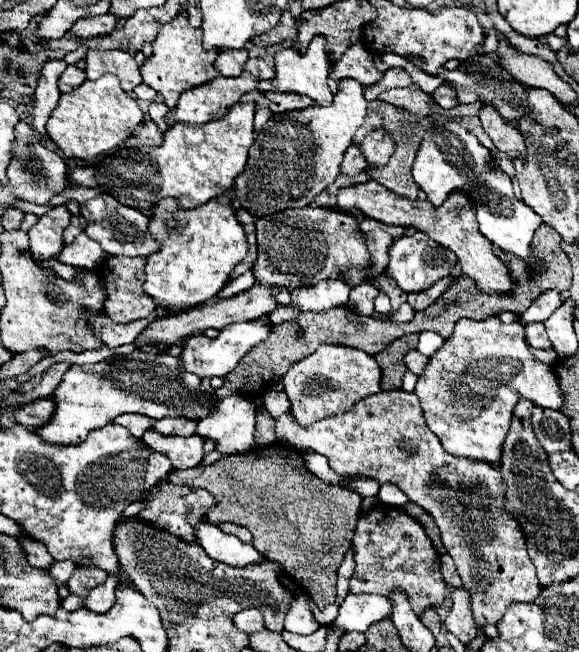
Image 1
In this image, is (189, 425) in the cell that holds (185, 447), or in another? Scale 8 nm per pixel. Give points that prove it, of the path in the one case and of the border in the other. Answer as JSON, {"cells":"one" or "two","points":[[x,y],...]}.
{"cells":"two","points":[[153,427],[154,430],[160,431],[160,434],[165,435],[188,437],[193,436],[195,433],[197,433]]}

